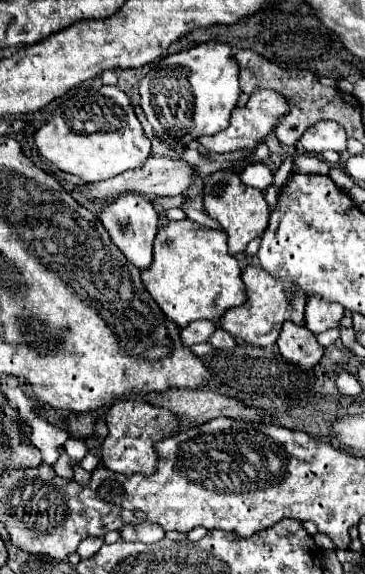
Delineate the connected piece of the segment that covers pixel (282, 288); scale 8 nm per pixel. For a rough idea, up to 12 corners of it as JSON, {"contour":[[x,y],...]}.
{"contour":[[246,266],[248,300],[220,328],[254,346],[276,344],[286,320],[304,324],[306,294]]}

